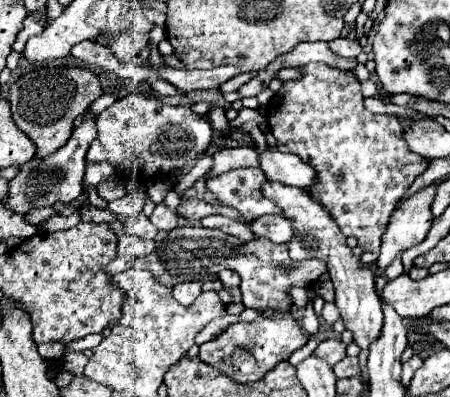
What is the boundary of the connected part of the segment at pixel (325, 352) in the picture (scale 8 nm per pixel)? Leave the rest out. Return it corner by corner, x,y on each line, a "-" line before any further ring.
328,339
328,341
322,341
322,343
320,343
320,347
316,349
314,355
326,359
330,365
336,365
340,359
346,357
346,345
344,345
342,341

